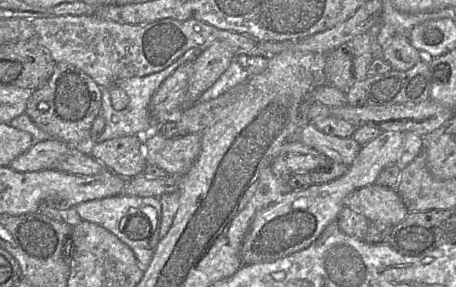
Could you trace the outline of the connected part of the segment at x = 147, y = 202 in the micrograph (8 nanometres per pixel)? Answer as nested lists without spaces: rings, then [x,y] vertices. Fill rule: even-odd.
[[[116,195],[85,201],[74,207],[82,220],[96,223],[131,248],[141,268],[146,269],[160,241],[161,202],[159,197]]]

